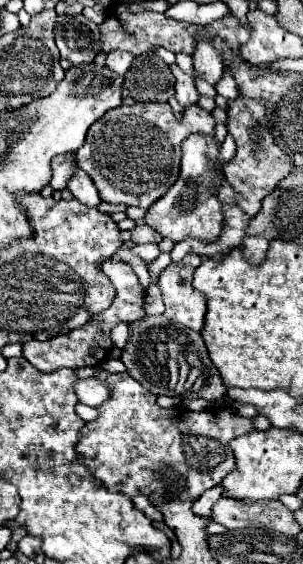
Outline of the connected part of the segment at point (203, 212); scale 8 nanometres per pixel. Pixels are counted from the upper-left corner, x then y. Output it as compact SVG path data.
M190 135L184 143L182 143L182 165L180 165L180 177L178 181L166 191L166 195L162 195L162 199L158 199L156 203L150 205L150 209L146 211L146 225L154 227L154 231L158 231L162 237L172 239L172 241L182 241L186 237L204 241L204 243L212 243L220 237L220 231L224 227L224 217L222 217L222 203L218 201L218 197L212 195L210 185L214 183L216 187L222 181L222 173L210 167L216 159L218 159L220 151L216 147L214 137L208 135Z

